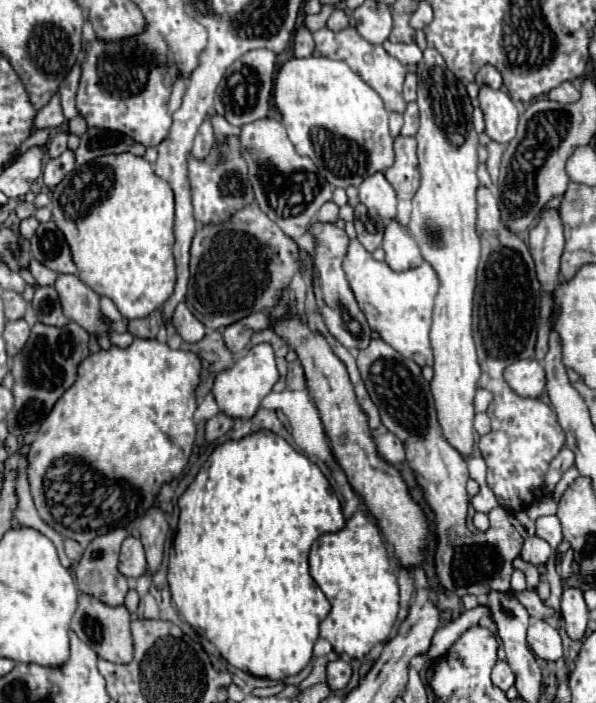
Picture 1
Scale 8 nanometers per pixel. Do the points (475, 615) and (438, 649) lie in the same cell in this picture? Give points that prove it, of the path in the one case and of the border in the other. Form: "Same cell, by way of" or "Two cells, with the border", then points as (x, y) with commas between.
Same cell, by way of (455, 629)

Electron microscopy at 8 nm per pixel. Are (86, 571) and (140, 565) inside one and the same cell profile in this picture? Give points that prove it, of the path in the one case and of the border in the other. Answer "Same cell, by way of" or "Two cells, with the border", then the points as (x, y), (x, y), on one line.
Two cells, with the border (130, 580), (127, 577), (124, 577), (124, 575), (122, 575), (120, 571), (118, 571), (118, 565), (122, 543), (124, 543), (124, 541), (131, 536)

